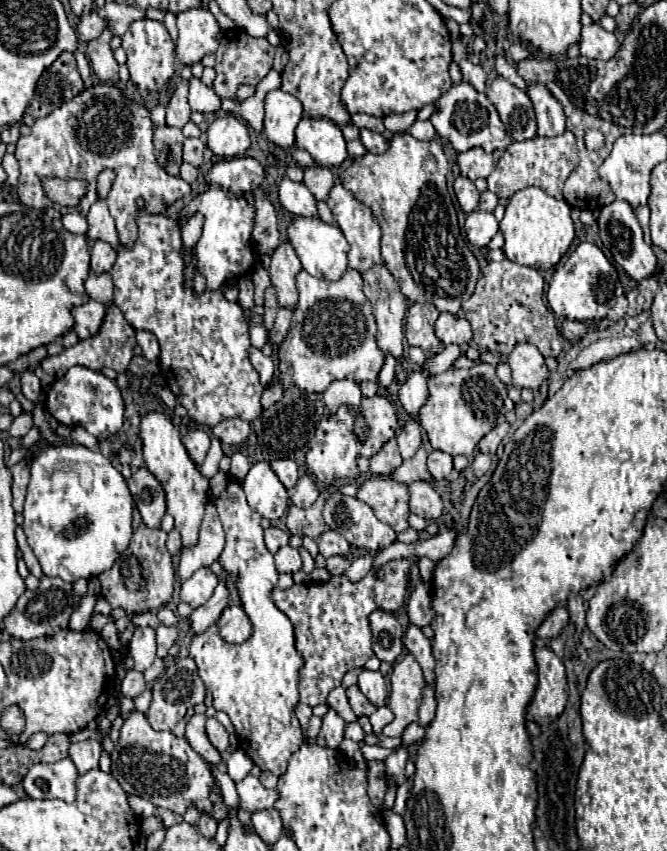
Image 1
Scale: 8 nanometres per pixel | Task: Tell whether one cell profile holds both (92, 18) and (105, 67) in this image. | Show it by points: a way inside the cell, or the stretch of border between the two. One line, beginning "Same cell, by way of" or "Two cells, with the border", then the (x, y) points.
Two cells, with the border (84, 47), (89, 42), (91, 42), (91, 40), (95, 40), (95, 38), (99, 38), (99, 36), (101, 36), (105, 29), (105, 21)

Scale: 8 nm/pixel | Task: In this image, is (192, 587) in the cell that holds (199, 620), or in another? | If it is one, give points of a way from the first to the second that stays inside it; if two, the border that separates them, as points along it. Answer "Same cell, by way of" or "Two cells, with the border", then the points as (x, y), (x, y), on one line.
Two cells, with the border (194, 609), (203, 606), (203, 604), (209, 601), (221, 579)

